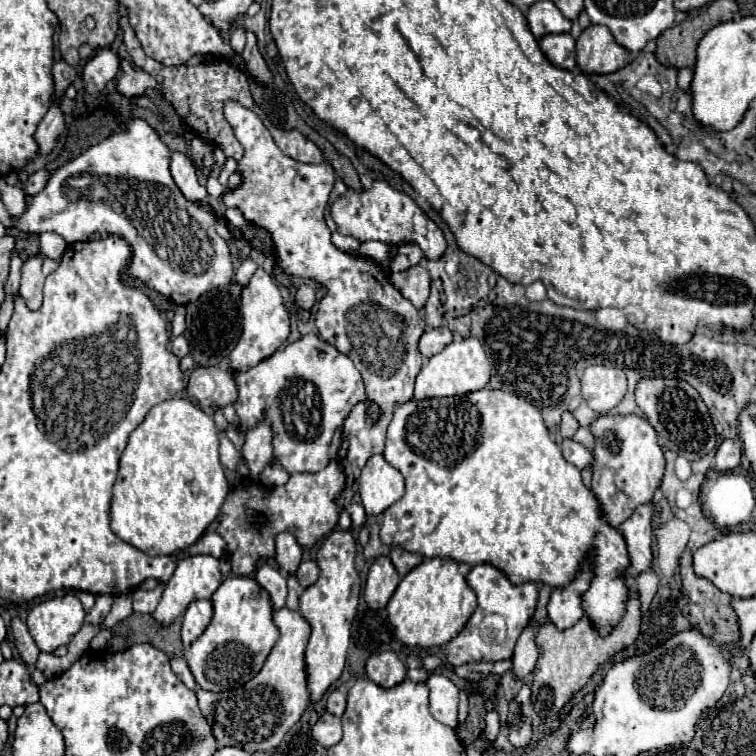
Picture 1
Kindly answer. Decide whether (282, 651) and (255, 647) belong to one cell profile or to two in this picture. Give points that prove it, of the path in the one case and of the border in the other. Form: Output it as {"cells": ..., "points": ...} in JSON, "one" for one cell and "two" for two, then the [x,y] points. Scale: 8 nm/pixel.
{"cells":"two","points":[[198,687],[206,691],[213,691],[214,693],[234,690],[243,687],[260,672],[279,637],[278,628],[273,622],[273,610]]}

